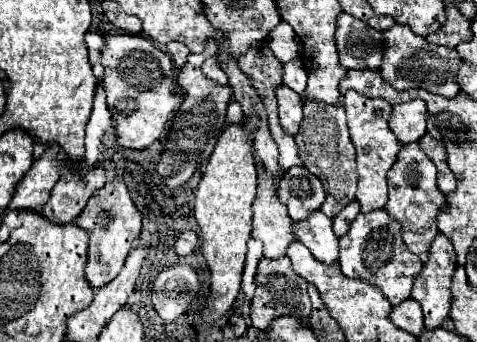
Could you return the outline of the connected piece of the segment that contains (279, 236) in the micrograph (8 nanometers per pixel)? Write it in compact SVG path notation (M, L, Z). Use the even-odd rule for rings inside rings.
M257 169L259 185L253 201L253 237L263 243L263 255L267 259L279 259L285 255L291 241L295 241L291 229L293 219L287 215L285 205L277 201L277 187L273 179L267 179L263 169Z

